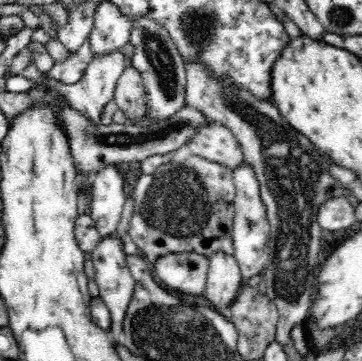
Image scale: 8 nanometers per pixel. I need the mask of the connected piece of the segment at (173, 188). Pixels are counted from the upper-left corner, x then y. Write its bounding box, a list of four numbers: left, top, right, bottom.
[128,155,235,263]

